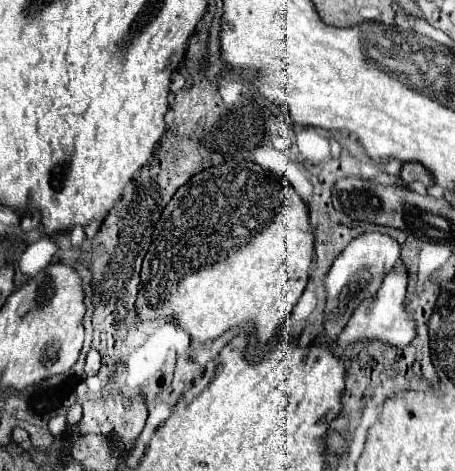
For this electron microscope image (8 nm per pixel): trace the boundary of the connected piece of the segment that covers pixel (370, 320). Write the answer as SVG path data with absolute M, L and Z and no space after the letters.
M396 267L392 269L392 273L384 279L382 287L378 289L378 293L370 299L364 299L352 319L348 321L346 329L342 331L342 335L338 337L340 345L356 345L356 343L364 343L364 341L380 341L388 347L394 349L402 349L408 347L416 335L416 323L414 319L404 311L404 301L406 301L406 271L404 267Z

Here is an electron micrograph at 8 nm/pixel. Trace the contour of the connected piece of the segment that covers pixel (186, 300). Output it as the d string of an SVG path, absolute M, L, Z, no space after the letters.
M242 161L242 163L224 163L218 167L210 167L198 175L194 175L186 185L182 185L172 201L164 207L162 217L154 229L152 235L152 245L148 249L148 255L142 263L142 273L140 273L140 291L138 291L138 299L136 299L136 315L140 321L146 319L168 319L174 321L176 325L180 325L194 343L212 343L214 339L218 339L220 335L224 335L226 331L238 327L238 329L246 329L250 327L256 337L258 337L258 345L264 347L268 345L268 341L280 331L282 323L290 317L290 313L294 311L306 283L308 283L308 269L314 261L314 241L312 241L312 227L310 227L310 219L308 219L308 211L304 201L300 199L300 195L294 191L294 187L286 181L276 177L274 173L262 169L256 163L250 161Z

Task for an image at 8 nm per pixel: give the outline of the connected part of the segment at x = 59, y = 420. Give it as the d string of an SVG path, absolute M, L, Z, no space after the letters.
M62 415L58 417L52 417L50 423L48 423L48 431L54 435L54 437L62 437L66 433L66 419Z

